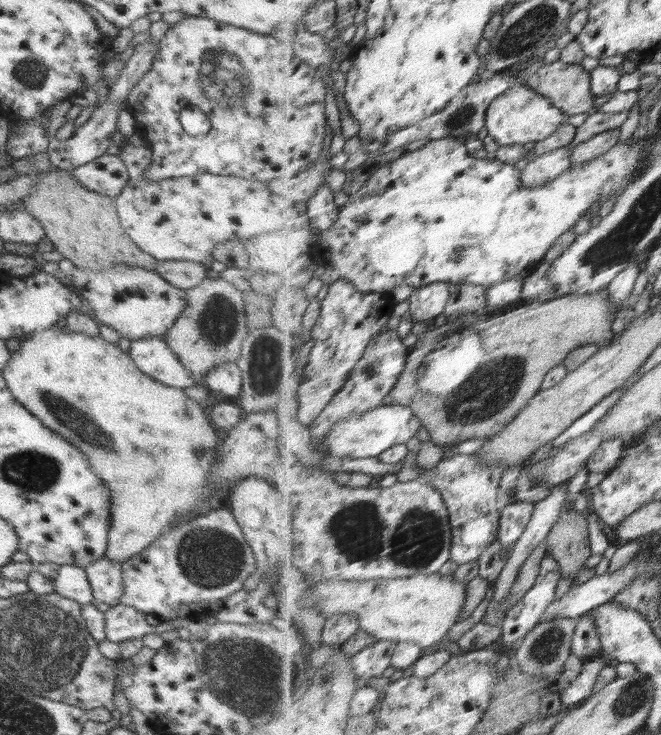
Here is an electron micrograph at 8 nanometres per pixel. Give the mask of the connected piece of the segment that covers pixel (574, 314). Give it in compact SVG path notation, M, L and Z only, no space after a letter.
M609 288L598 294L570 294L546 302L528 302L504 313L472 312L448 321L443 326L421 333L412 346L408 364L398 376L398 384L384 399L384 405L411 406L429 430L432 442L438 445L460 444L470 439L492 437L502 432L531 400L542 391L546 374L563 364L566 357L586 345L602 345L612 338L612 324L623 308L632 305L629 298L623 304L609 300Z

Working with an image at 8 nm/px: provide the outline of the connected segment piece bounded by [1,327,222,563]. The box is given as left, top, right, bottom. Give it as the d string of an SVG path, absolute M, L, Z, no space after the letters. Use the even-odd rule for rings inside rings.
M57 327L40 329L32 334L25 335L24 338L21 339L19 351L17 350L11 353L10 360L1 371L12 396L14 396L28 412L31 412L36 418L39 418L44 426L47 426L50 430L62 436L62 438L66 438L66 440L72 442L78 450L84 452L85 456L88 456L88 463L90 463L92 471L94 471L96 477L106 485L106 489L110 491L112 522L109 523L106 558L114 562L123 563L131 556L142 552L142 550L152 545L152 542L155 542L158 536L161 536L168 530L170 523L174 523L174 521L180 521L181 523L190 521L193 517L201 514L201 511L207 509L207 507L204 508L200 503L202 503L202 497L208 495L208 488L206 488L208 487L208 471L210 471L210 467L212 467L212 463L214 463L214 459L216 459L219 448L218 436L222 434L222 432L211 423L209 416L204 413L204 410L200 406L201 403L190 399L190 397L184 393L183 389L166 386L150 378L147 374L144 374L136 366L132 357L127 352L122 351L118 345L109 343L100 335L88 336Z

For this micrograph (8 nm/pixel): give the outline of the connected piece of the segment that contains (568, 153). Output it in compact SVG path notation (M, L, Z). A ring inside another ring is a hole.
M559 148L538 157L523 169L523 183L529 187L539 187L556 180L573 167L573 148Z

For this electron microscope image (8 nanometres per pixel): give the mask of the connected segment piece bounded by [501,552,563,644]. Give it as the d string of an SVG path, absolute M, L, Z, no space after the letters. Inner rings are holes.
M549 552L543 560L543 567L534 588L507 614L501 641L513 644L525 640L541 623L548 608L556 602L556 593L562 577L560 563Z

